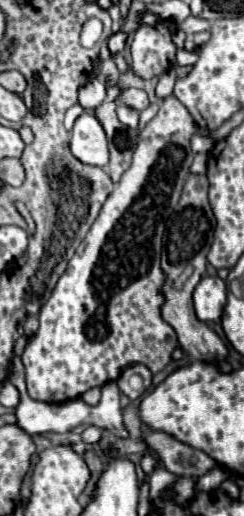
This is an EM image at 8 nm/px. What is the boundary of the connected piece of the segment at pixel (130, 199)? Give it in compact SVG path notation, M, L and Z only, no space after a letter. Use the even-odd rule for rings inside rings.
M175 96L163 98L159 112L141 130L129 170L105 200L77 256L71 258L71 264L59 278L51 298L41 308L39 330L31 336L21 356L21 360L27 362L27 392L33 400L75 400L89 388L117 380L131 364L145 364L153 374L157 374L171 362L171 354L177 348L177 336L161 316L161 306L165 304L165 296L161 292L165 284L165 272L161 272L161 248L165 222L177 206L183 184L191 174L189 166L195 158L191 152L191 136L195 132L197 124Z

